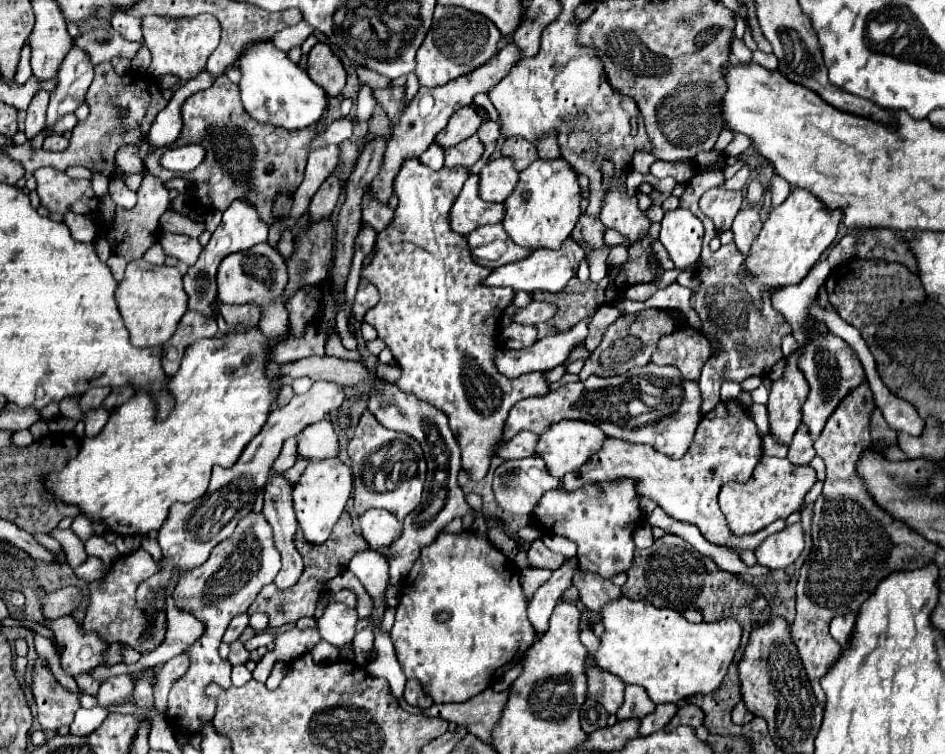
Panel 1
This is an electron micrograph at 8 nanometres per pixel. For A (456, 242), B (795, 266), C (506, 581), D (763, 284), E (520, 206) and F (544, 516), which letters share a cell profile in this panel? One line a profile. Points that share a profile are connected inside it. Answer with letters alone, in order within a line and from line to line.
A
B D
C
E
F

